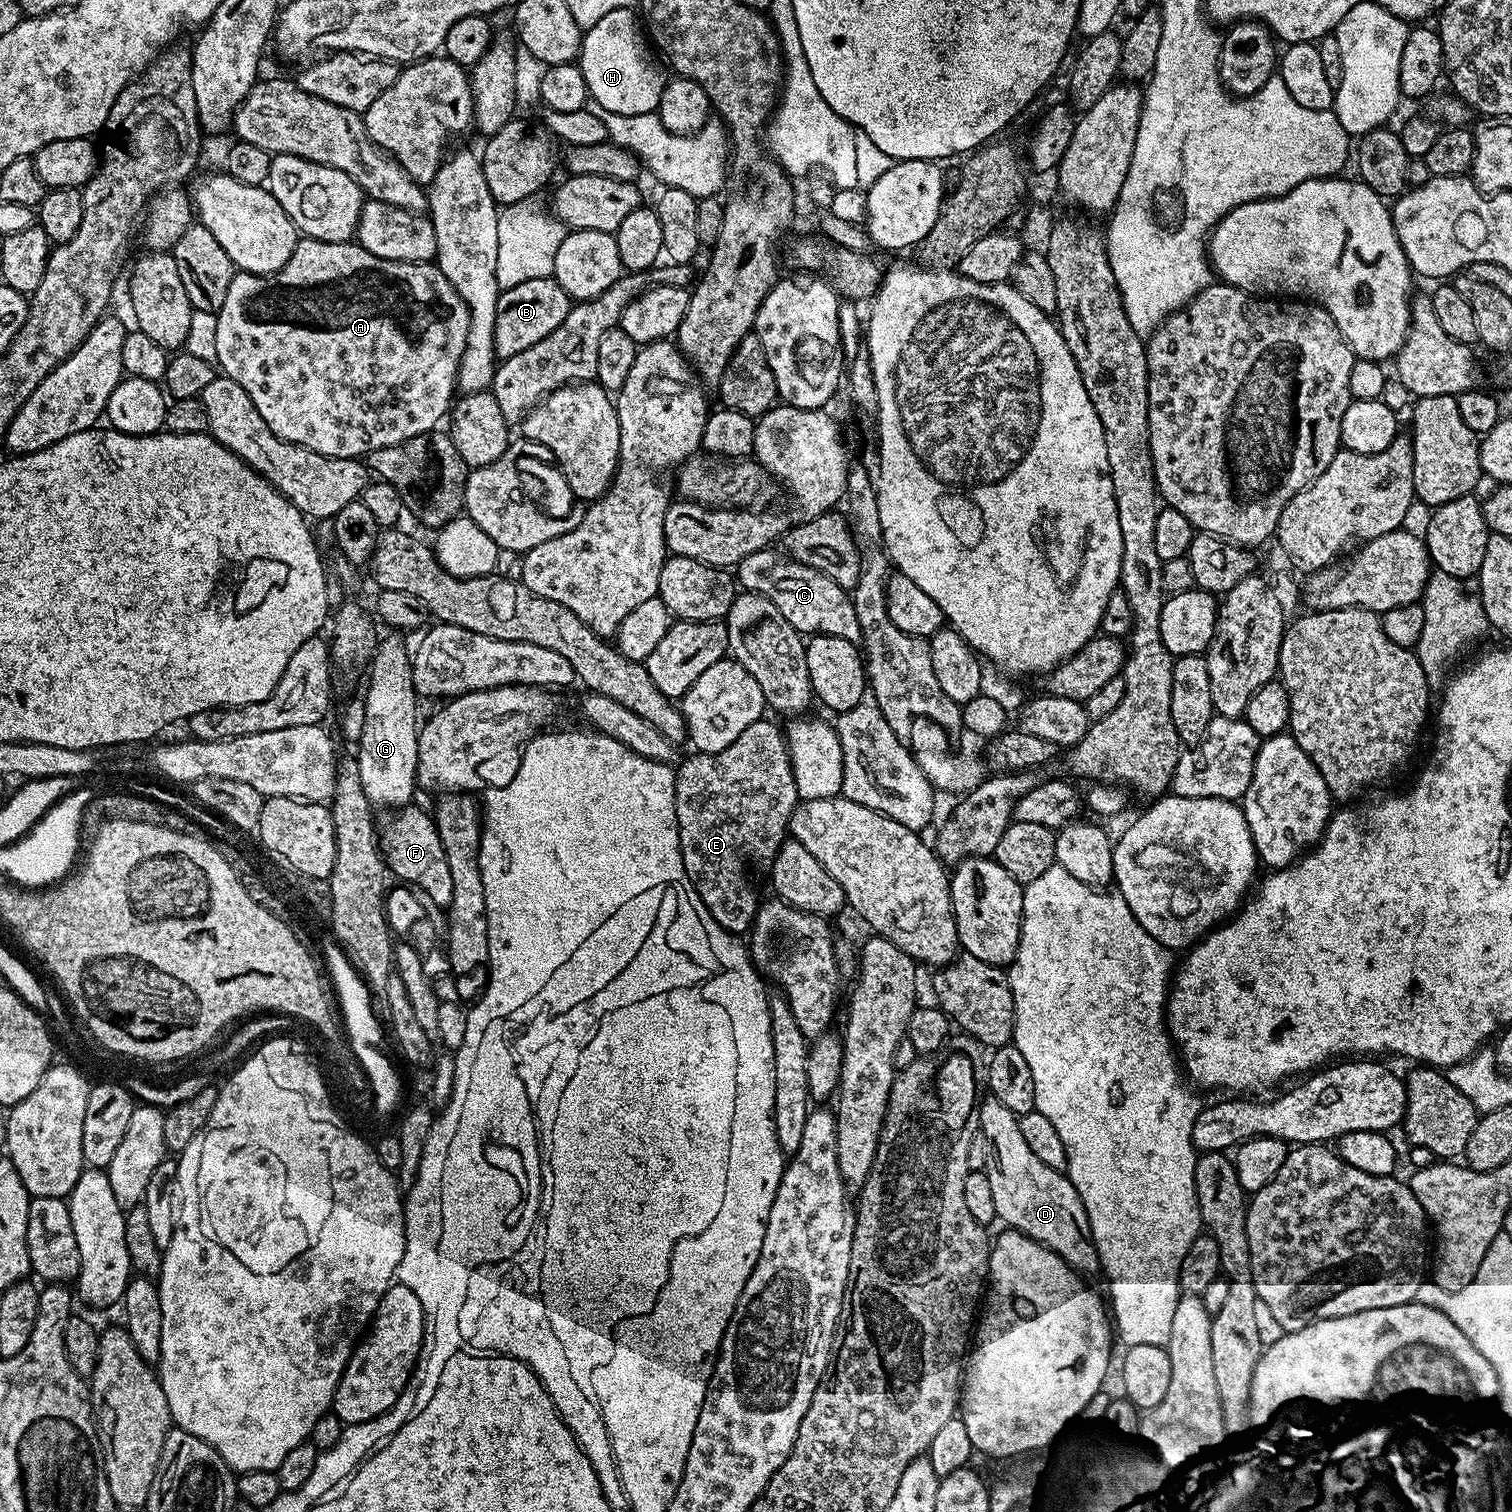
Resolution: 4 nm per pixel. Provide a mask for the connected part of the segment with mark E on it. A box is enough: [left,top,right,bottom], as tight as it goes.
[676,718,800,934]

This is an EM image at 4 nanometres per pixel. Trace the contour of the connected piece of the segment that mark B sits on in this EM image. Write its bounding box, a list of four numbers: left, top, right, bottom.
[494,276,572,360]

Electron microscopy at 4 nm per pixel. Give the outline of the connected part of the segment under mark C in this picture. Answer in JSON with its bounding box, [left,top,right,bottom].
[734,547,861,645]

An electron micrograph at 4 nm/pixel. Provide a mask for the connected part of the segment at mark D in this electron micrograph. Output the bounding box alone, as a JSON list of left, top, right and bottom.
[978,1099,1100,1273]

